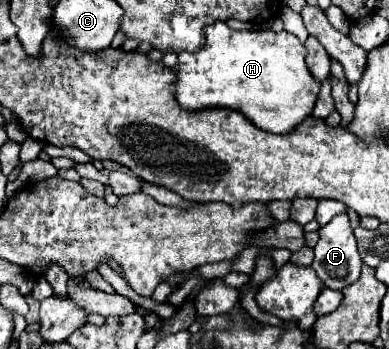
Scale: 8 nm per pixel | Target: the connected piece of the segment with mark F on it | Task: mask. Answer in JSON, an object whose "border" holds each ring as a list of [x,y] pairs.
{"border":[[[339,213],[331,223],[327,223],[325,227],[319,229],[319,243],[315,245],[315,259],[313,259],[311,267],[317,271],[317,277],[321,279],[321,283],[325,287],[341,291],[359,279],[361,265],[363,265],[363,261],[361,261],[359,251],[357,251],[357,241],[353,235],[349,215]]]}

